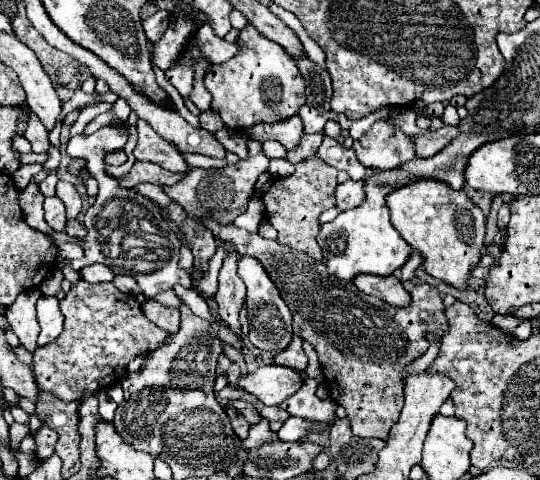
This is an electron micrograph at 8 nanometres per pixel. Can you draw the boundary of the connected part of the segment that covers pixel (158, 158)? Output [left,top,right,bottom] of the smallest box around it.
[133,119,187,171]

